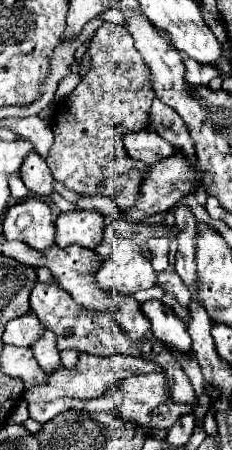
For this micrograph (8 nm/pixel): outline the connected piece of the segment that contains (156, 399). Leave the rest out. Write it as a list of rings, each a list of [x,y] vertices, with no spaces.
[[[152,373],[152,375],[136,375],[130,377],[126,381],[120,381],[118,385],[114,385],[110,391],[106,391],[102,397],[98,399],[90,399],[90,401],[82,401],[82,399],[56,399],[56,401],[40,401],[40,403],[28,403],[28,415],[38,421],[38,423],[46,423],[50,419],[54,419],[58,413],[68,411],[68,409],[78,409],[78,411],[108,411],[116,407],[120,417],[124,421],[134,421],[144,429],[170,429],[170,425],[174,425],[174,421],[178,419],[178,415],[184,413],[192,413],[190,405],[182,405],[182,403],[174,403],[170,401],[170,383],[166,379],[166,375],[162,373]]]

